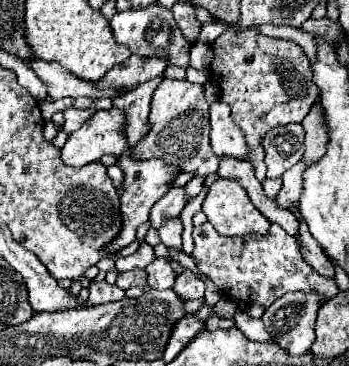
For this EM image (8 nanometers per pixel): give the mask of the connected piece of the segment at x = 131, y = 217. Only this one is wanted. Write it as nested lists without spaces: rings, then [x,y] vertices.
[[[120,155],[118,157],[118,167],[124,171],[124,193],[122,193],[122,205],[120,205],[120,211],[122,211],[122,231],[112,241],[112,245],[108,245],[108,249],[112,249],[112,251],[122,249],[122,247],[126,247],[128,243],[132,243],[136,239],[138,225],[148,221],[152,205],[164,193],[168,193],[172,189],[172,181],[180,173],[180,169],[174,169],[172,165],[166,165],[162,159],[136,161],[136,159],[130,159],[128,155]]]

